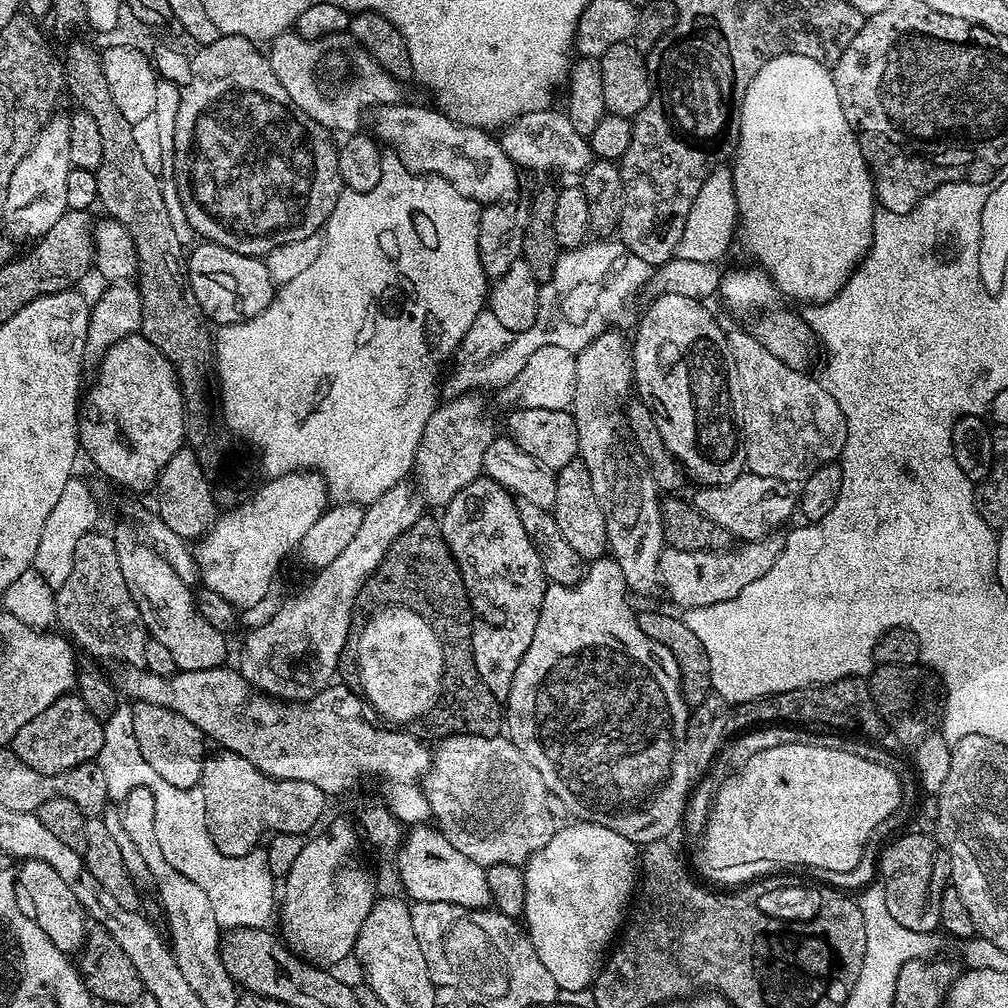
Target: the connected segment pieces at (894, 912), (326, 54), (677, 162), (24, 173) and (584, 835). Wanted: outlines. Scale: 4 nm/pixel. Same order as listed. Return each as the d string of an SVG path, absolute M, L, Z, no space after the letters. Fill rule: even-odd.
M915 830L909 836L900 836L892 845L885 847L880 853L878 880L885 884L886 905L892 917L901 926L920 933L935 933L940 928L940 911L942 910L942 894L950 880L950 864L941 847L931 835L924 835Z
M289 30L277 36L271 41L270 59L272 69L282 82L286 94L292 100L293 105L299 111L306 113L314 122L328 129L329 133L344 132L343 134L356 134L361 131L360 115L369 108L375 109L382 104L399 104L401 85L378 62L373 56L369 56L363 48L351 46L352 48L339 48L331 39L307 40L297 35L295 31ZM323 60L352 60L352 77L348 80L345 88L336 88L332 97L320 92L320 80L316 75L320 72L320 63Z
M652 96L650 102L646 102L646 106L632 120L630 150L626 150L626 154L618 162L626 190L626 206L622 206L618 236L624 239L624 244L628 247L625 249L645 266L659 266L673 259L683 245L684 230L689 227L694 198L698 198L702 182L706 182L712 171L721 167L732 155L733 152L726 148L708 148L706 144L696 144L696 148L690 150L686 144L678 144L678 140L672 140L672 132L664 122L660 102Z
M67 115L54 116L41 127L26 158L22 158L18 166L14 166L14 174L10 177L6 198L9 224L6 228L16 238L19 236L43 238L50 230L50 226L54 226L54 222L58 222L58 218L62 218L62 214L68 211L66 174L70 174L73 168L70 162L70 126Z
M588 820L568 823L572 824L557 827L552 837L523 865L526 906L522 920L538 958L542 958L542 966L550 970L561 993L591 989L606 949L625 923L638 884L637 845L618 834L618 830L610 830L601 824L592 824Z

